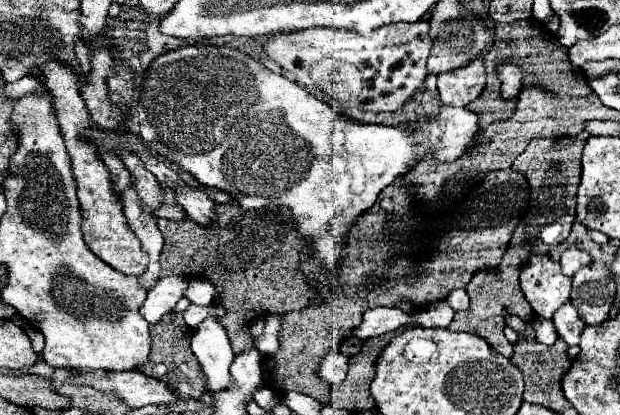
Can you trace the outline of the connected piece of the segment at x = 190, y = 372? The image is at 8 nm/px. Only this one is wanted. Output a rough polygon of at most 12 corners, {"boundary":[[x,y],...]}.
{"boundary":[[182,313],[150,325],[148,377],[200,399],[204,371]]}

